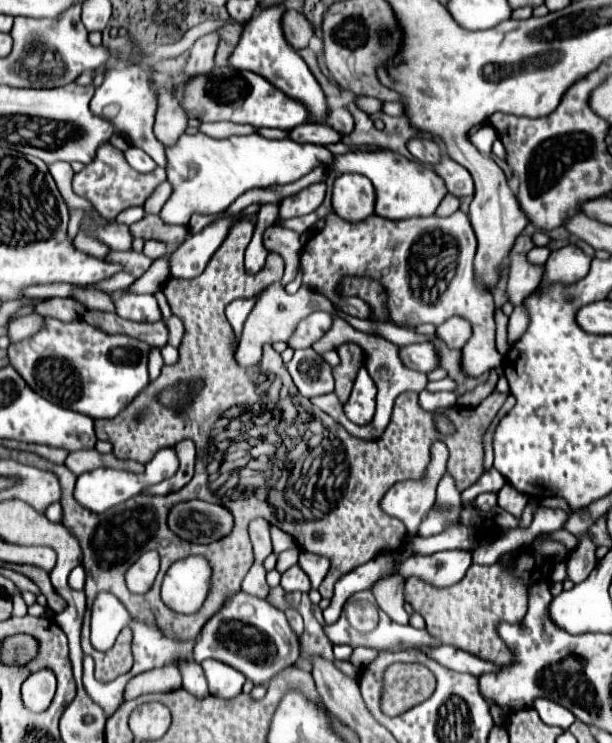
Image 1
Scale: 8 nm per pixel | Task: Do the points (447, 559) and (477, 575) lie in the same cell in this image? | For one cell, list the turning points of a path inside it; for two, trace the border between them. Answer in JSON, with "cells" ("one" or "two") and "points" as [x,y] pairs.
{"cells":"two","points":[[405,579],[416,577],[434,588],[449,588],[464,579],[473,563]]}

